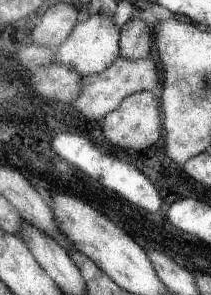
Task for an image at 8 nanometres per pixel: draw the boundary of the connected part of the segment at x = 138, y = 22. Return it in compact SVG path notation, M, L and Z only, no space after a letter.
M131 17L120 27L121 56L130 59L144 59L151 56L154 48L152 25L140 18Z

